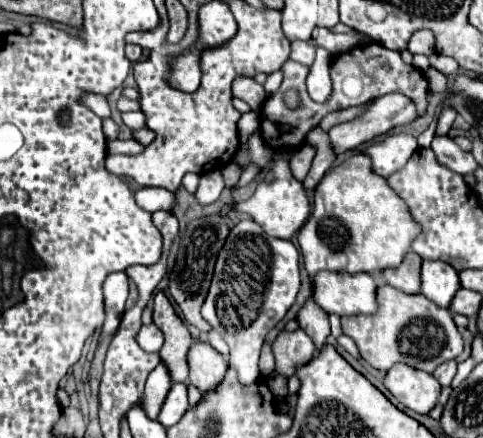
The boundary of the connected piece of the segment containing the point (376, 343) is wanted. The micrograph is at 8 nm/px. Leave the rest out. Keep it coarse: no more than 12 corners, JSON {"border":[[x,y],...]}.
{"border":[[390,285],[340,317],[364,361],[432,373],[462,353],[448,309]]}

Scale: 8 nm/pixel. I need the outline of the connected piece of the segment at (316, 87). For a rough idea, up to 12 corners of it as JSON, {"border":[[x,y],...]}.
{"border":[[316,49],[308,75],[308,93],[316,103],[332,95],[330,53]]}

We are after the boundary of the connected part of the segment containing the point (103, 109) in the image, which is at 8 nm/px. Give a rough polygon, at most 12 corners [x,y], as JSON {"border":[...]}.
{"border":[[84,95],[84,105],[98,117],[110,117],[106,97]]}

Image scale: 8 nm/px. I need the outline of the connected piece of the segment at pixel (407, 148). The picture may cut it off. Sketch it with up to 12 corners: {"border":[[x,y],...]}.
{"border":[[394,133],[368,145],[374,173],[388,177],[402,169],[418,143]]}

